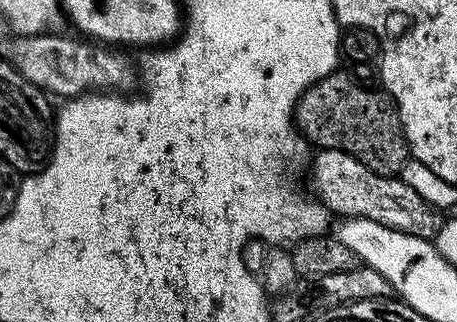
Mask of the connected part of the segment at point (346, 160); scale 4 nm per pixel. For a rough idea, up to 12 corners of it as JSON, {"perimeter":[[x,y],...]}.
{"perimeter":[[319,149],[313,197],[342,218],[434,240],[439,211],[401,177]]}

